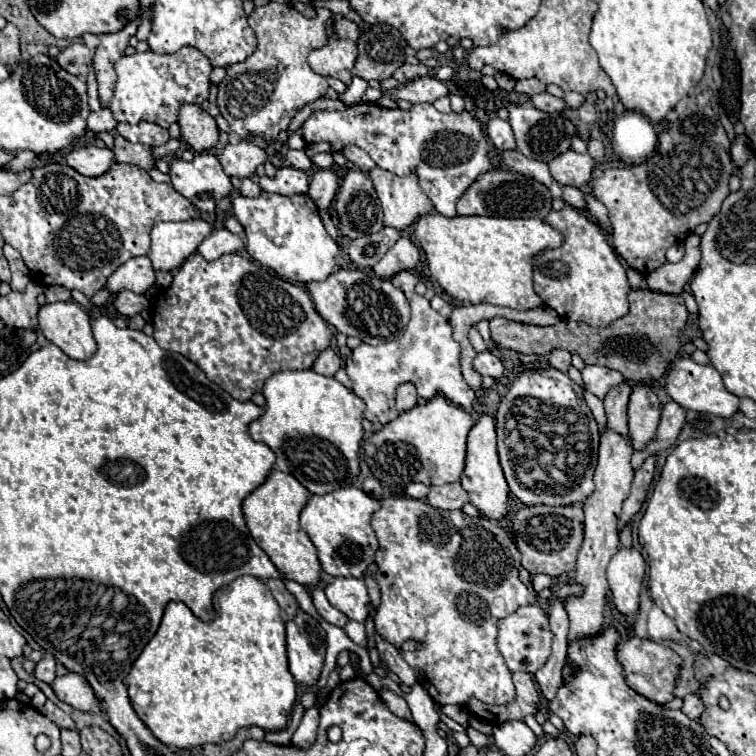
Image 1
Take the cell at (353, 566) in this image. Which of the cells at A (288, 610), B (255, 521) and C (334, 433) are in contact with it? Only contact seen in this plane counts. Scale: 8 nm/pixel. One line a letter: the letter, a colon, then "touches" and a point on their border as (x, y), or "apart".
A: apart
B: touches (309, 536)
C: touches (333, 490)

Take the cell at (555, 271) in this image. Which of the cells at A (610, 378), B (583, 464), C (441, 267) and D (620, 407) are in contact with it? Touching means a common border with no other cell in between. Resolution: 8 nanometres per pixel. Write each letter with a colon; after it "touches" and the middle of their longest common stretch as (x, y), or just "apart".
A: apart
B: apart
C: touches (541, 252)
D: apart

